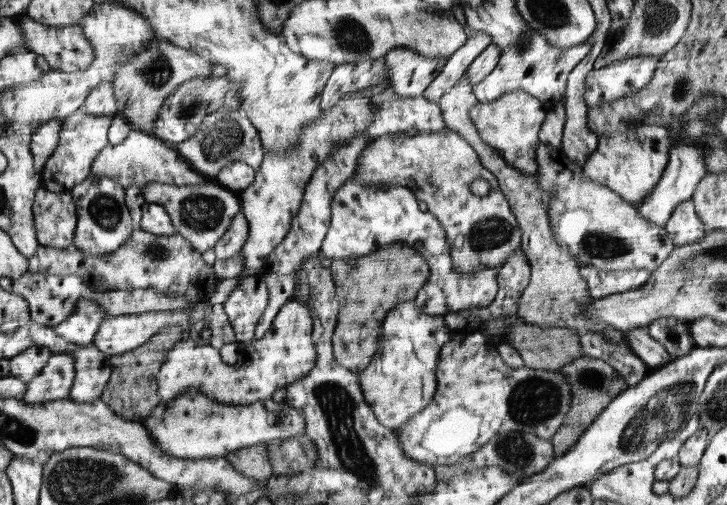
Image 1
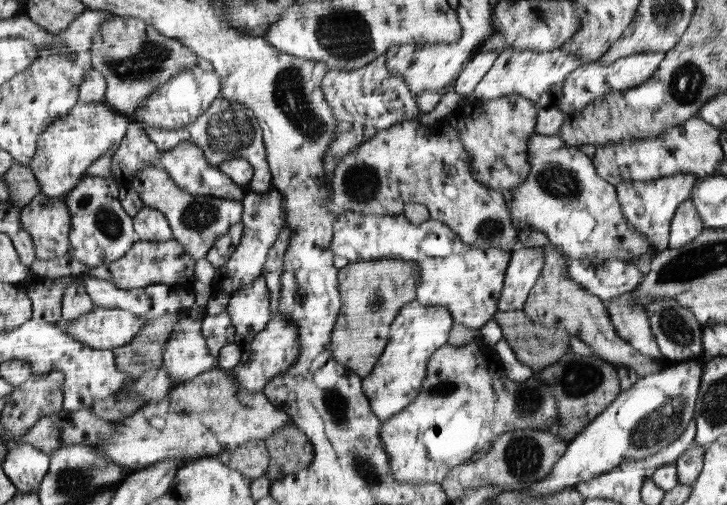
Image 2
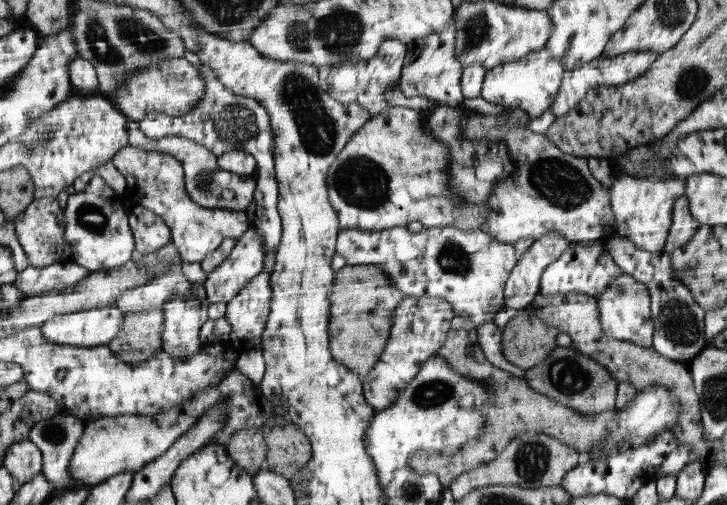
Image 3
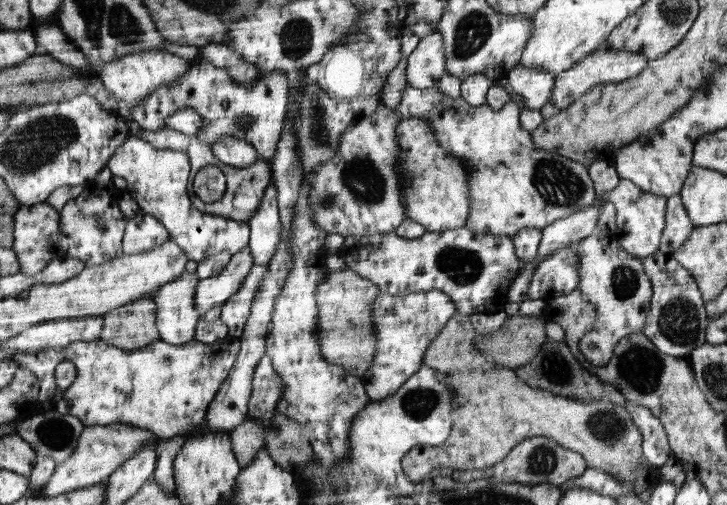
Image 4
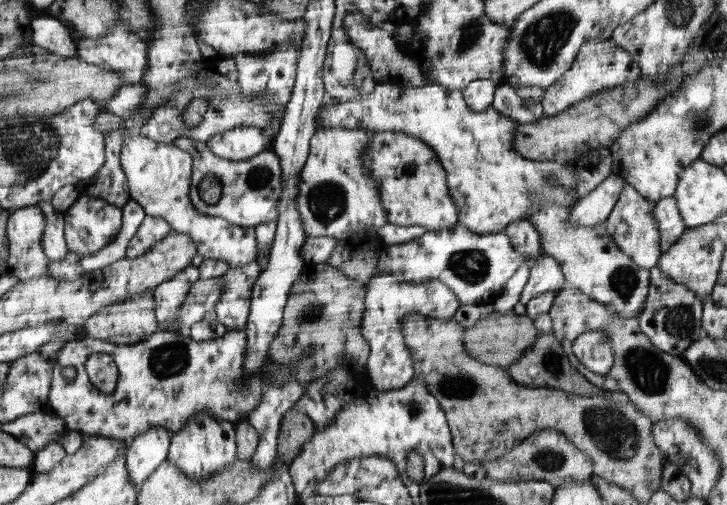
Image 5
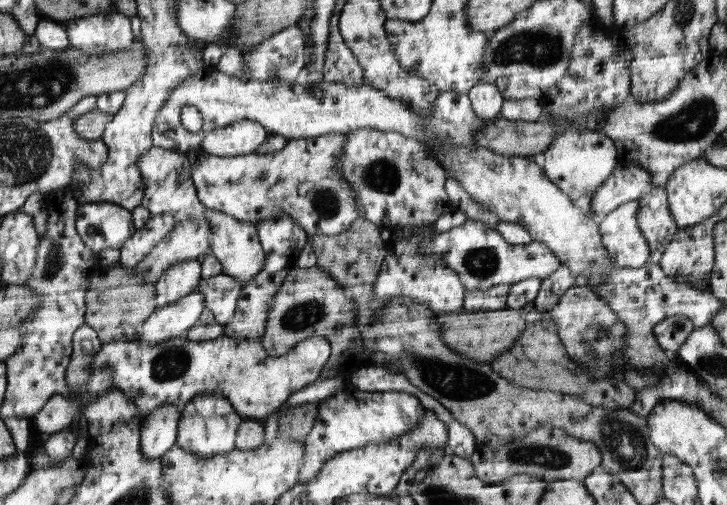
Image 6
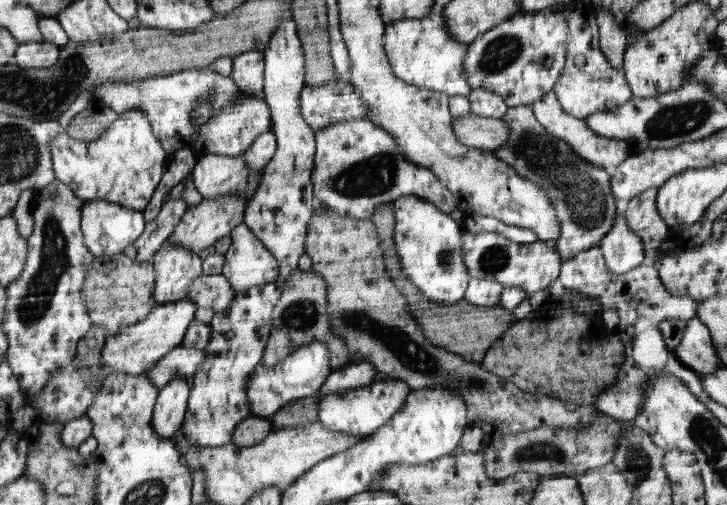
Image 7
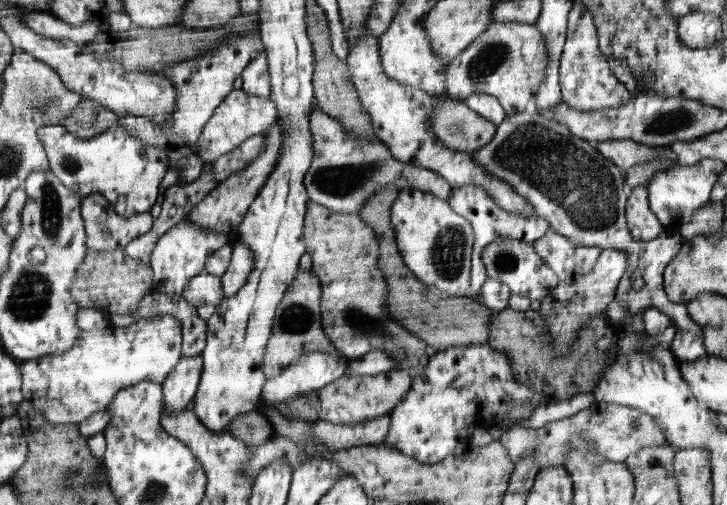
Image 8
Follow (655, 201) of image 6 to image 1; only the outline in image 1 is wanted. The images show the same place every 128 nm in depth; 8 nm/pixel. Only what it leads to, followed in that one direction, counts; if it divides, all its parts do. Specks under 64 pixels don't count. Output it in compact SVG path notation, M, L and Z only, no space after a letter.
M692 200L679 203L670 214L664 229L669 232L675 247L693 244L702 239L707 230L694 210Z

